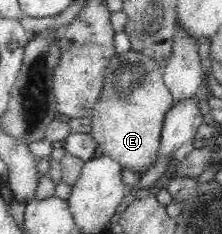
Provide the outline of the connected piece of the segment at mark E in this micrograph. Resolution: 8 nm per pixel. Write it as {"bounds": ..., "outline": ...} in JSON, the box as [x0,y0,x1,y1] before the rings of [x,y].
{"bounds":[90,49,174,174],"outline":[[[129,49],[113,54],[103,76],[103,88],[92,110],[90,135],[105,155],[143,174],[152,166],[164,118],[174,105],[164,83],[164,67],[142,52]]]}

